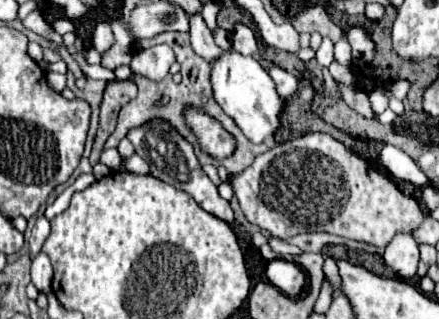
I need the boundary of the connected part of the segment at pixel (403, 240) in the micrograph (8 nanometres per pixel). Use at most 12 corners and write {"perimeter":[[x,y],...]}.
{"perimeter":[[409,234],[385,248],[385,264],[403,280],[417,274],[419,248]]}

